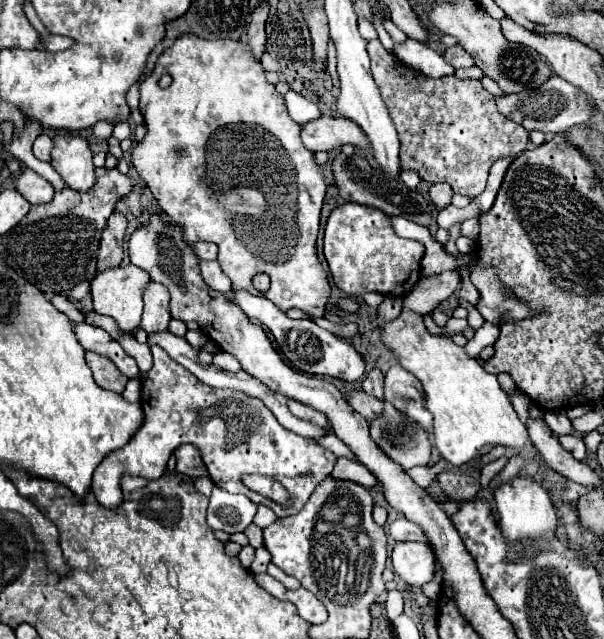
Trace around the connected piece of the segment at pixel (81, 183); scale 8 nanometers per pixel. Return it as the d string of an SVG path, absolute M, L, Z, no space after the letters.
M56 133L52 141L52 167L60 173L70 189L88 191L96 183L88 141L72 133Z

